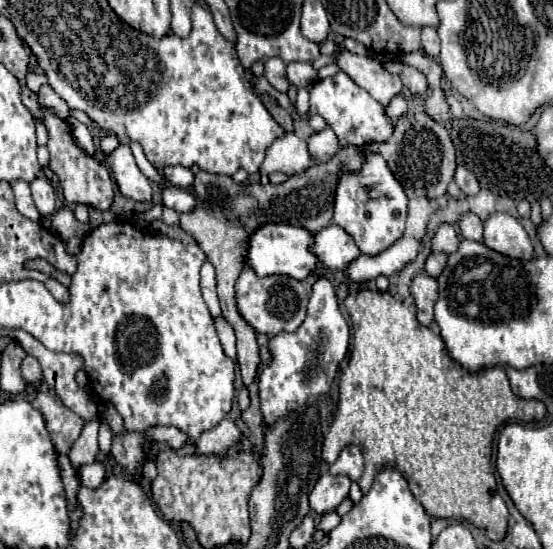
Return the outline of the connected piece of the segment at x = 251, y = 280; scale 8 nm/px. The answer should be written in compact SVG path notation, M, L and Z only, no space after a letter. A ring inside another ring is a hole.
M244 268L236 282L236 308L240 316L256 330L256 334L276 336L280 332L294 332L306 318L308 294L302 282L290 276L258 278L250 268Z

